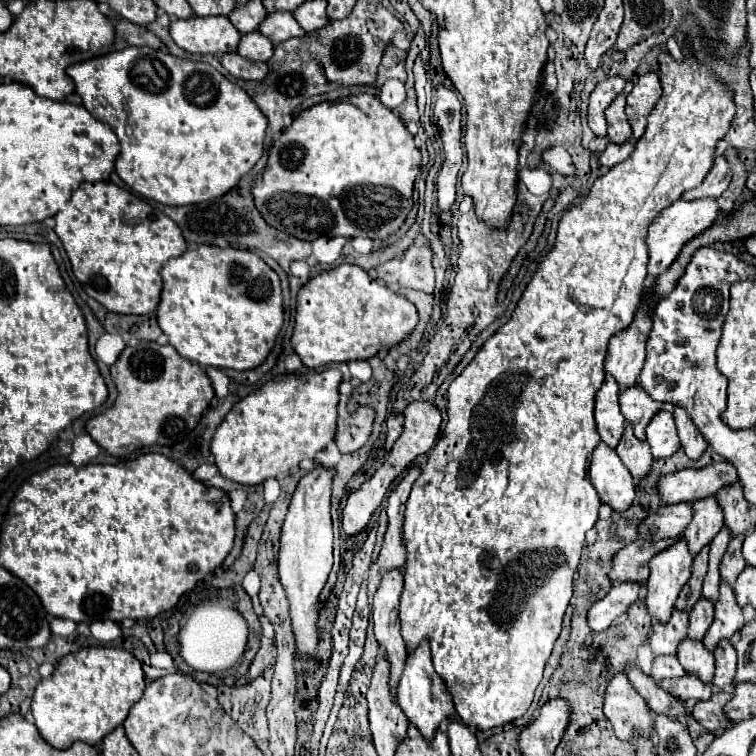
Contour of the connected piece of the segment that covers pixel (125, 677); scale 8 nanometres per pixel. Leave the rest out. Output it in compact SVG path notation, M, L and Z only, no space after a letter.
M91 646L59 660L53 676L39 682L31 712L41 736L53 748L63 750L77 740L95 746L125 722L143 690L145 674L141 662L131 652L115 646Z

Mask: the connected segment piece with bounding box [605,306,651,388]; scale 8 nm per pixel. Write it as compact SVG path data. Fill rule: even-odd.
M649 308L635 312L635 320L609 342L605 358L605 372L617 378L619 388L631 388L637 384L637 376L645 362L645 344L651 328Z

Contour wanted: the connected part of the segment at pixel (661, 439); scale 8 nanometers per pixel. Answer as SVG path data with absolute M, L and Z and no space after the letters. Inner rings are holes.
M663 408L661 412L657 412L651 418L651 422L647 426L647 442L649 442L655 458L669 458L681 448L673 412Z

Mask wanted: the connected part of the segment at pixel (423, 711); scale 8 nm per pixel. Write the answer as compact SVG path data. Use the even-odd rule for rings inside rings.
M423 642L417 646L417 650L407 658L401 682L397 686L397 702L401 706L401 710L405 712L405 716L409 718L409 722L423 734L423 738L431 740L437 732L437 724L441 724L443 720L453 720L457 718L457 712L453 708L453 700L449 696L449 692L443 686L443 680L437 676L437 672L433 670L431 664L431 652L429 652L429 644Z

